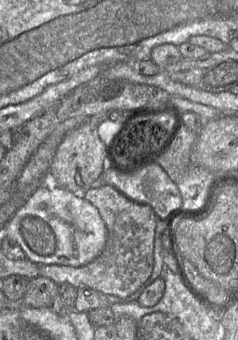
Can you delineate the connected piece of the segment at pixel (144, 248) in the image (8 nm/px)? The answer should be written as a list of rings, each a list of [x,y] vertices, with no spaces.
[[[96,184],[84,196],[99,211],[108,231],[108,238],[102,253],[87,265],[80,267],[64,265],[39,265],[39,276],[52,279],[57,284],[68,283],[75,288],[89,287],[104,294],[118,297],[132,295],[151,276],[154,265],[154,239],[157,215],[152,207],[132,201],[114,187]]]

